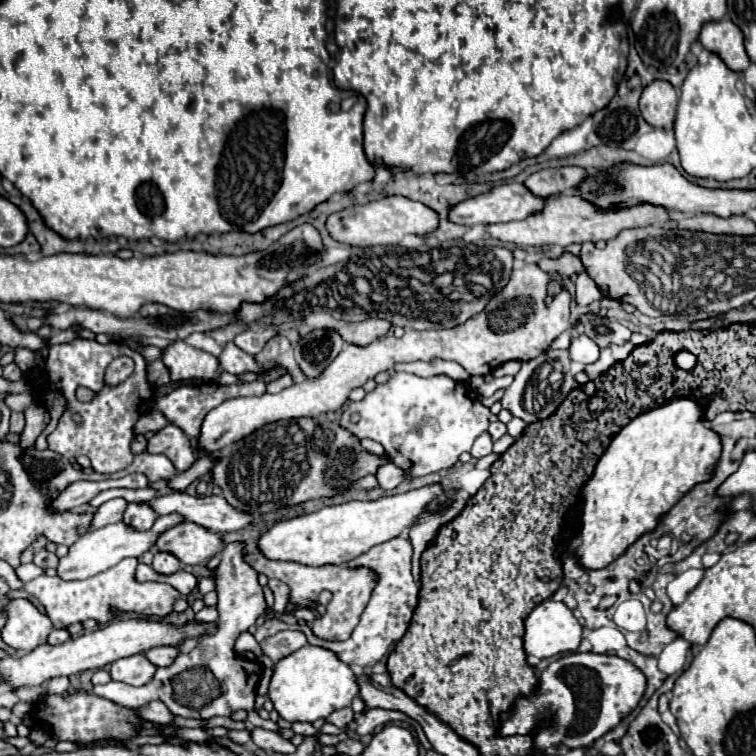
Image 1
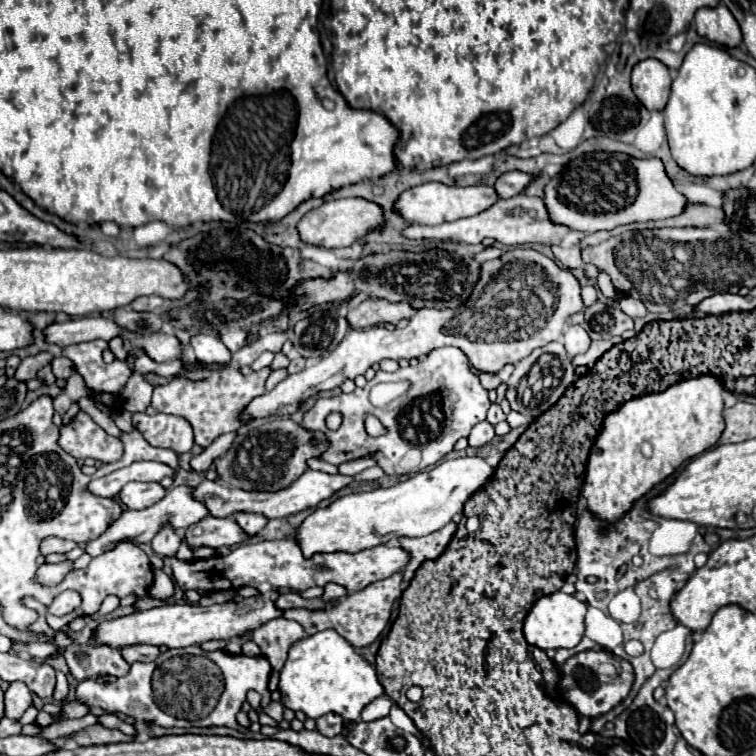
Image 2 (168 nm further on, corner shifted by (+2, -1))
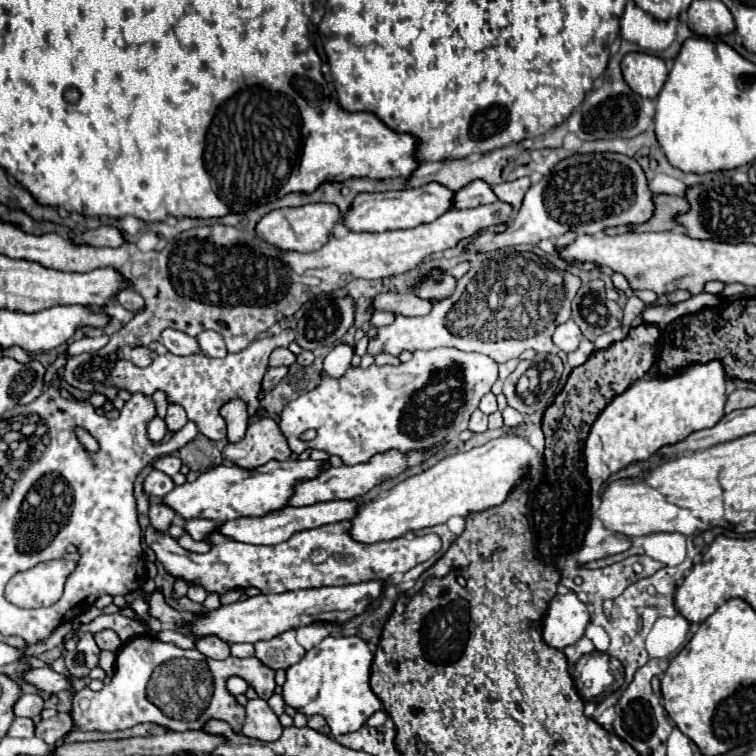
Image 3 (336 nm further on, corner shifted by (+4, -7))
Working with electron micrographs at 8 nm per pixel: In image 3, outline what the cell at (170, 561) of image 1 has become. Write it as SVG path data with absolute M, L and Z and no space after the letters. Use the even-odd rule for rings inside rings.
M151 501L149 503L149 521L151 521L151 527L155 527L155 529L159 529L163 533L167 533L167 527L175 519L175 515L177 513L169 505L165 505L161 501Z

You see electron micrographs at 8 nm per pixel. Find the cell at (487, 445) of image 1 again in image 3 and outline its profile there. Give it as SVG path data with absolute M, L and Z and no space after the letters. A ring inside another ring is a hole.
M475 409L471 419L469 419L469 429L475 433L483 433L487 429L487 415L481 413L479 409Z

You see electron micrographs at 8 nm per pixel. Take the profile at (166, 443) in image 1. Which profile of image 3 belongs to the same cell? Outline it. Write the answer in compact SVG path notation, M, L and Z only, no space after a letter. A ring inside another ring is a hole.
M169 403L167 415L165 415L165 423L167 423L169 431L179 431L187 423L187 415L185 415L183 407L177 405L177 403Z

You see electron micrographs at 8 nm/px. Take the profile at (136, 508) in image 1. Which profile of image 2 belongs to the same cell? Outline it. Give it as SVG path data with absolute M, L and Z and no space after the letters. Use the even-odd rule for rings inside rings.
M127 483L119 493L119 501L127 509L141 511L161 501L165 493L167 489L163 489L159 483Z

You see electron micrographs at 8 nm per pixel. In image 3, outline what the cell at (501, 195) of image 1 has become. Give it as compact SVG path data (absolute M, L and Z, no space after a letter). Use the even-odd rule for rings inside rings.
M427 183L417 189L405 189L405 191L383 191L383 193L359 193L347 213L343 213L341 223L349 231L389 231L389 229L407 229L417 227L419 223L431 223L431 219L437 219L439 215L447 213L451 209L451 195L447 187L439 183Z

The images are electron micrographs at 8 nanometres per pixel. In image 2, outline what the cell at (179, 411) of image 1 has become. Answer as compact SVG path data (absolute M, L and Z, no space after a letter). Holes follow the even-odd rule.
M283 331L267 333L267 335L259 337L255 343L247 345L245 349L239 349L233 355L233 361L227 365L227 369L219 369L219 371L207 371L207 369L193 371L193 369L189 369L187 373L173 377L173 381L169 385L155 387L151 407L155 411L187 419L191 423L193 431L195 431L195 443L205 449L219 435L229 433L229 431L237 431L241 427L241 421L237 419L237 415L243 409L243 405L249 403L253 397L265 393L265 379L269 377L271 369L265 367L265 369L261 369L257 373L241 375L239 367L243 363L253 363L263 351L273 351L273 353L281 351L285 341L287 341L287 333L283 333Z

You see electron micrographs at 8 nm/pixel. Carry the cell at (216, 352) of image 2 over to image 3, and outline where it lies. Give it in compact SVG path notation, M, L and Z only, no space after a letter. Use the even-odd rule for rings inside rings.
M165 329L161 333L159 341L167 347L167 351L171 351L175 355L193 355L193 353L199 353L199 347L195 347L195 337L183 333L183 331Z

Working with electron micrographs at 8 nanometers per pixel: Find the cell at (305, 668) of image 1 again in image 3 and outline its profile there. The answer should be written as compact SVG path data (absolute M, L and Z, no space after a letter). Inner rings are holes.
M325 637L317 647L309 649L305 657L287 669L287 681L283 685L283 699L299 713L323 715L333 735L351 733L365 725L365 721L383 705L371 691L371 665L373 651L361 637Z

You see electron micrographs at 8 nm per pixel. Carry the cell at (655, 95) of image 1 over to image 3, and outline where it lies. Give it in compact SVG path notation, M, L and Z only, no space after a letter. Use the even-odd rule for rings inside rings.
M641 51L627 53L621 61L621 69L627 85L635 93L649 99L659 95L659 87L663 87L667 79L665 61L651 53L641 53Z

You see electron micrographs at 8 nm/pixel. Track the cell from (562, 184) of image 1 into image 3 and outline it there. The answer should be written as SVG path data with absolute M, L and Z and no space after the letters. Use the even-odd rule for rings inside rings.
M471 181L469 185L461 187L453 193L453 209L469 209L479 207L485 203L493 203L497 197L491 191L491 187L483 181Z

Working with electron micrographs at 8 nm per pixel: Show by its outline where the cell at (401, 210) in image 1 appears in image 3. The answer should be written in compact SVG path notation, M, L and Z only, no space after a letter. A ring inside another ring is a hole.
M329 203L285 207L285 209L273 209L267 215L263 215L257 221L255 229L263 237L263 241L267 241L269 245L275 245L277 249L309 253L309 251L317 251L319 247L323 247L323 243L327 243L327 239L331 237L333 225L339 221L339 215L343 213Z

